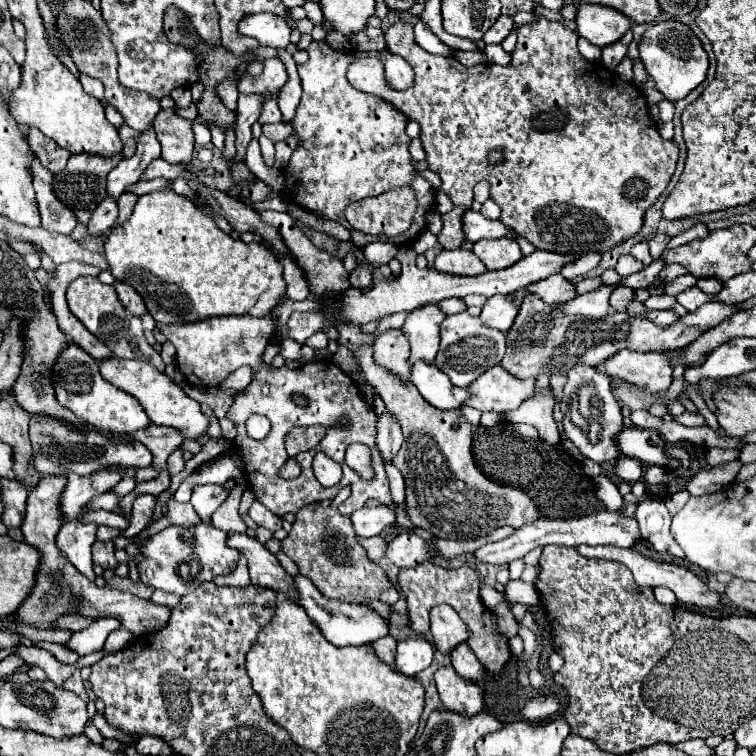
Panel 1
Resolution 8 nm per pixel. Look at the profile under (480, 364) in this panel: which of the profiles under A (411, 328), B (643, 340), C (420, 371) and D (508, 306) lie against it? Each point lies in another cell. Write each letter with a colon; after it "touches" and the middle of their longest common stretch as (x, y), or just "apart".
A: touches (440, 338)
B: touches (505, 348)
C: touches (449, 377)
D: touches (489, 325)

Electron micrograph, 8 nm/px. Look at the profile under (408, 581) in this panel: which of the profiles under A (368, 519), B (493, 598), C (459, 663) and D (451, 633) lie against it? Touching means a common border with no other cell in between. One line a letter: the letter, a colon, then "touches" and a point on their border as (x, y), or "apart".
A: apart
B: touches (480, 597)
C: touches (475, 655)
D: touches (455, 611)

